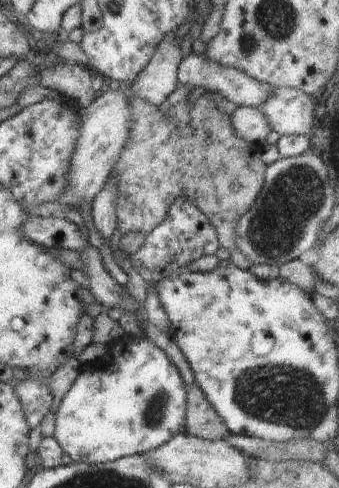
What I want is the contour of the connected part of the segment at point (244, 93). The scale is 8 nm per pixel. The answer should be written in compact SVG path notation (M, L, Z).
M193 52L180 63L178 82L182 86L201 87L202 89L212 91L212 93L220 93L224 98L239 106L254 106L257 108L264 99L268 99L268 95L272 93L273 89L270 85L256 81L254 77L250 77L246 73L234 69L234 67L222 67L222 65L210 61L208 57L196 55Z

